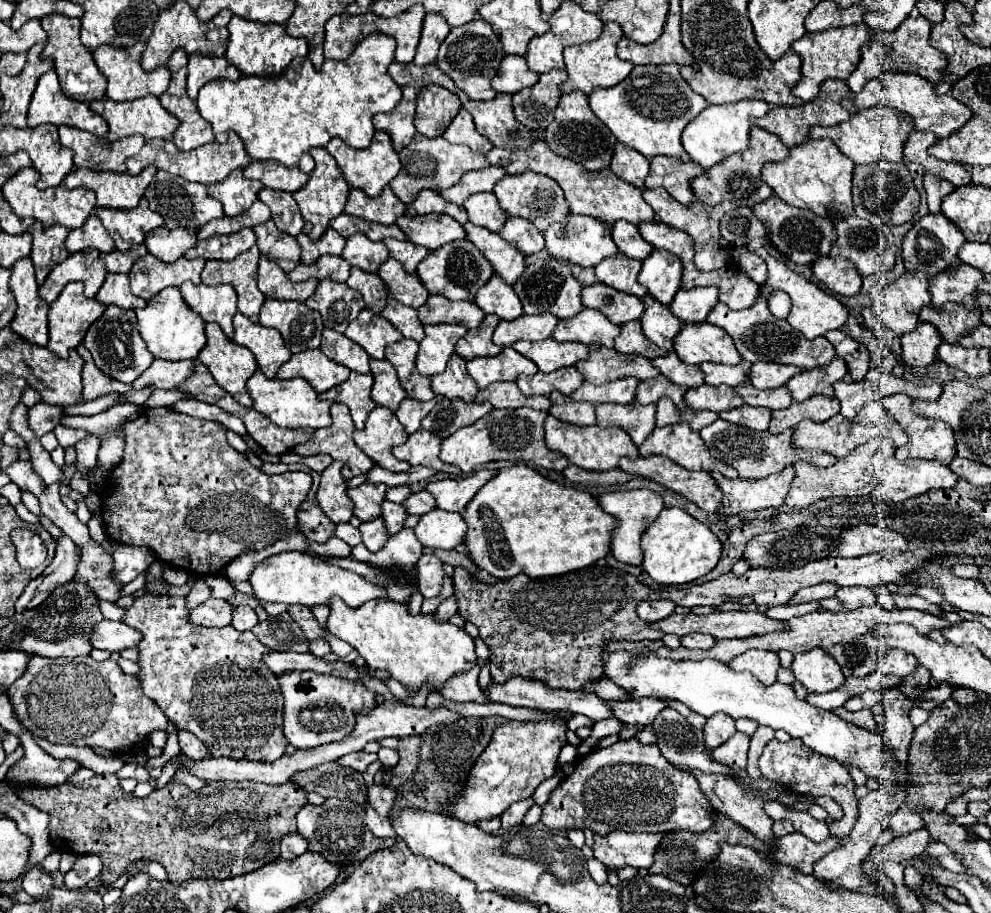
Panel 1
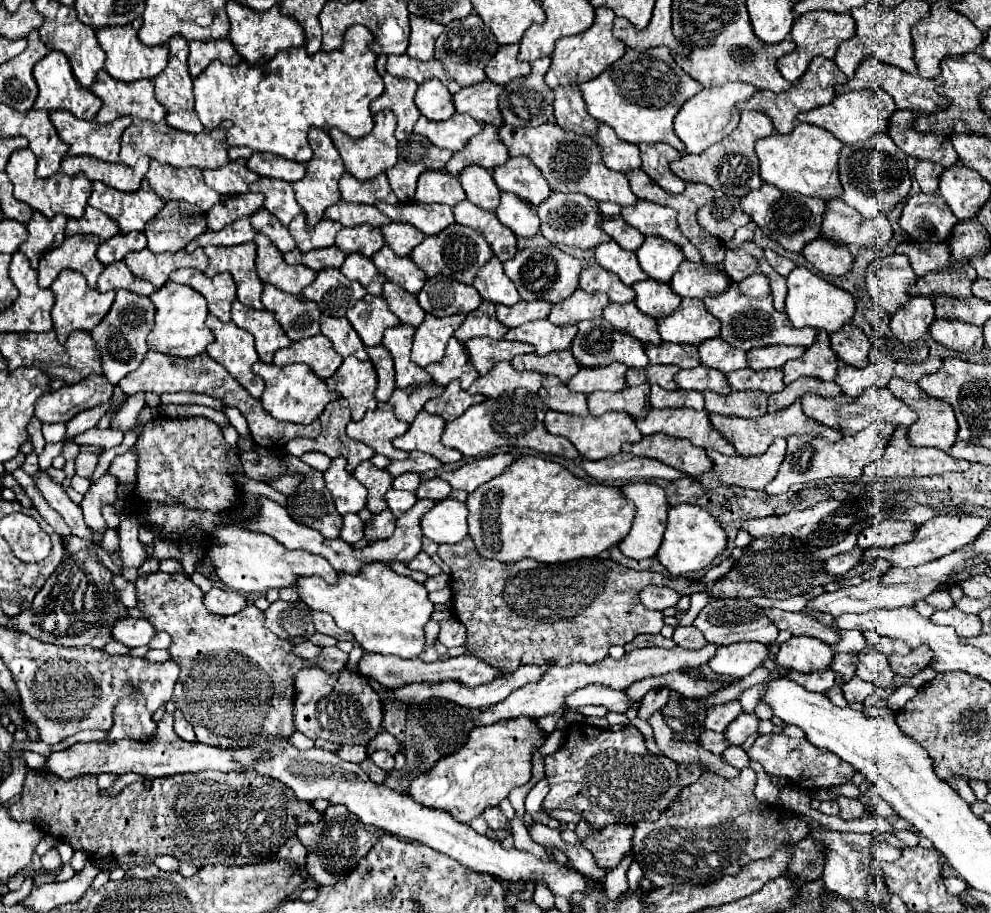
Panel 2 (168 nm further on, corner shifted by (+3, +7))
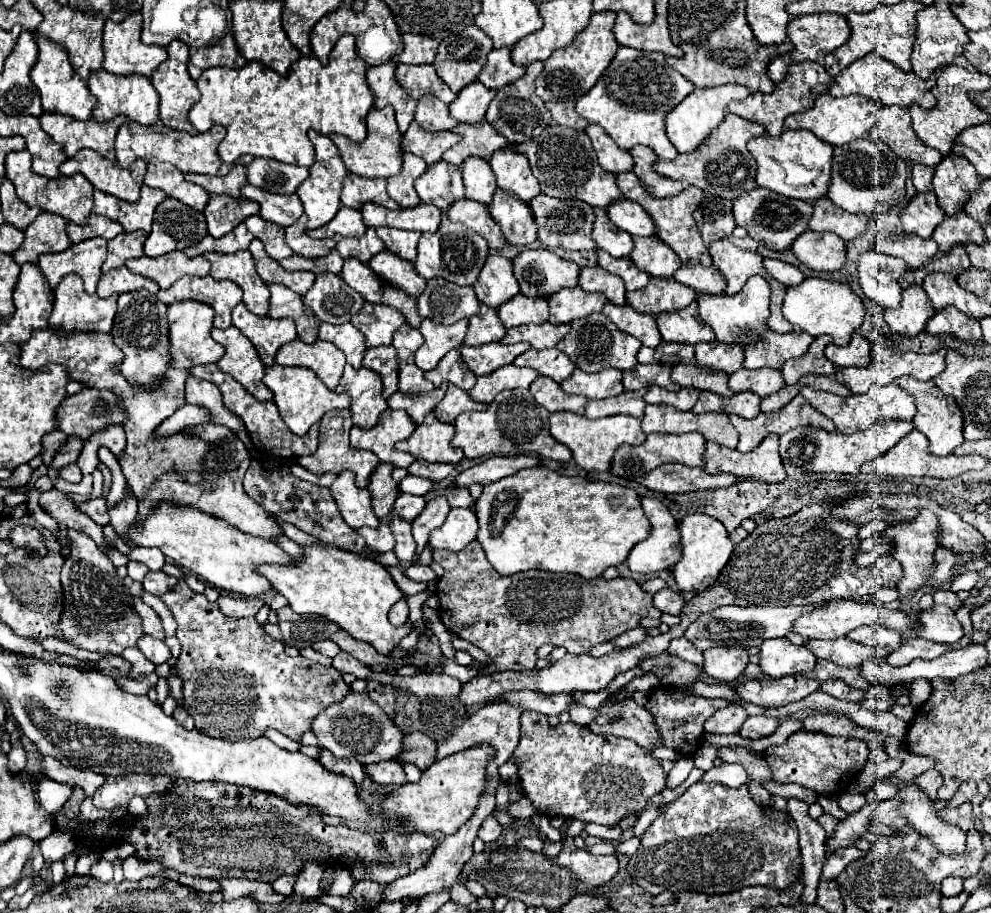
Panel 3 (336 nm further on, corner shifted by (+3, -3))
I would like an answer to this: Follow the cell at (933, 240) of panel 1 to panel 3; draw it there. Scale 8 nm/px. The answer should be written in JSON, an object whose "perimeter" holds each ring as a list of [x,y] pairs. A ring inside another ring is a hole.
{"perimeter":[[[934,192],[916,194],[910,200],[910,204],[904,208],[904,212],[900,214],[904,232],[916,234],[924,240],[932,238],[936,226],[940,226],[940,222],[944,222],[944,218],[946,218],[946,214],[940,210]]]}

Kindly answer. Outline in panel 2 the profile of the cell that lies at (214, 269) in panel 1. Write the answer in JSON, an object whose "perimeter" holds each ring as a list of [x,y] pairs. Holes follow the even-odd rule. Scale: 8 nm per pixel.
{"perimeter":[[[244,242],[244,244],[232,246],[232,248],[206,246],[204,250],[210,258],[208,272],[206,272],[208,276],[220,274],[220,272],[230,272],[238,286],[238,300],[256,310],[264,308],[260,302],[264,284],[258,280],[258,274],[254,268],[254,258],[256,258],[254,242]]]}

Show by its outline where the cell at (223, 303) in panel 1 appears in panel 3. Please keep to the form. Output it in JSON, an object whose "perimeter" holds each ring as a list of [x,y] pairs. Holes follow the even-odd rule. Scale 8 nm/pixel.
{"perimeter":[[[182,276],[178,278],[168,290],[158,292],[158,300],[164,304],[172,304],[178,300],[198,300],[214,308],[216,312],[216,326],[228,328],[232,326],[232,310],[242,302],[242,290],[230,282],[220,280],[216,282],[212,276]]]}

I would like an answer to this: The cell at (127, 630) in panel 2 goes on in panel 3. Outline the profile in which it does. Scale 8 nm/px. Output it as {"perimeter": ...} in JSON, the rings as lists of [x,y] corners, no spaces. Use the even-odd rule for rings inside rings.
{"perimeter":[[[144,634],[144,636],[138,640],[136,648],[138,648],[148,660],[152,660],[154,664],[168,662],[168,658],[170,658],[168,646],[166,646],[162,640],[158,640],[158,638],[150,636],[150,634]]]}

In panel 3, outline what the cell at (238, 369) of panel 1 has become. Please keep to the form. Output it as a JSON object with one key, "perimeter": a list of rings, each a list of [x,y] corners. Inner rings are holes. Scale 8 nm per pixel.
{"perimeter":[[[212,328],[212,338],[226,348],[226,354],[216,362],[218,368],[230,374],[258,400],[272,400],[272,392],[262,384],[264,364],[258,358],[254,344],[236,328]]]}

